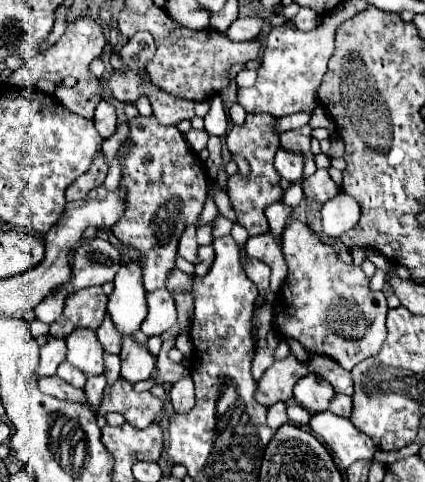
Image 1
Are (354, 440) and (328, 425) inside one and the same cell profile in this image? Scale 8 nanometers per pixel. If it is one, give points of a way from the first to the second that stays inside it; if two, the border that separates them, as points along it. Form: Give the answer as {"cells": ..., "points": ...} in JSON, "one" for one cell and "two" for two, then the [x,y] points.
{"cells":"one","points":[[342,433]]}

